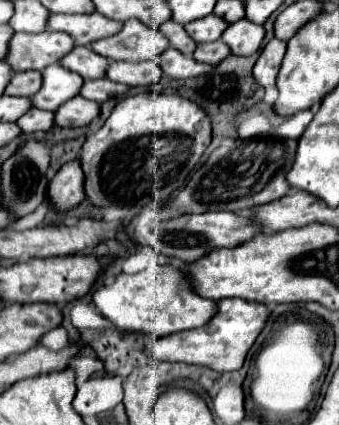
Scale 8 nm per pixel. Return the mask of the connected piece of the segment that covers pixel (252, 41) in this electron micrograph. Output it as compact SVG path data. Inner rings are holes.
M241 19L237 23L231 23L221 39L231 47L233 55L253 55L261 47L263 37L265 37L263 25L257 25L249 19Z

